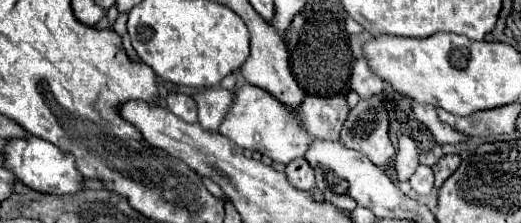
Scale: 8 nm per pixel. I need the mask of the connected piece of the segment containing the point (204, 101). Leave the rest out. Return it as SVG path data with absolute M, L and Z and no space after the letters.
M219 87L203 89L191 95L197 101L199 107L199 123L205 125L205 129L217 131L221 125L221 117L225 115L225 109L229 109L229 101L233 101L233 93Z

